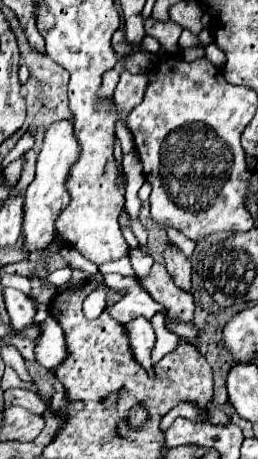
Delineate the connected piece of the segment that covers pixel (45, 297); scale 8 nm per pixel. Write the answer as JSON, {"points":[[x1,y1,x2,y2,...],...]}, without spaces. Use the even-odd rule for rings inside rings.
{"points":[[31,276,31,280,33,280,33,298,37,298,39,302,51,302,53,300,53,296,57,294,57,290,55,288,43,288,41,284,39,284,39,278,37,276]]}

